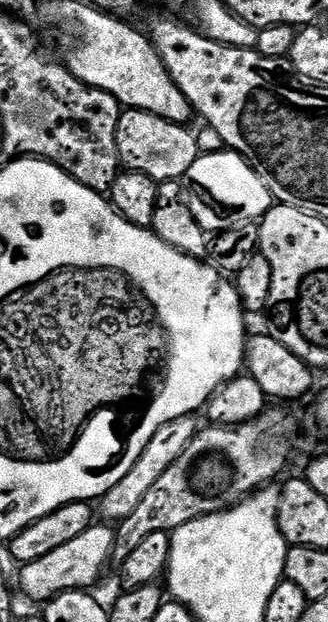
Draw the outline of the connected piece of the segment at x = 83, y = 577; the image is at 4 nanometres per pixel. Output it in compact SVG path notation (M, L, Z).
M93 525L86 529L74 541L54 549L54 553L46 553L46 557L38 557L38 561L25 563L19 568L20 587L28 599L39 605L46 605L51 599L57 599L67 591L92 589L100 579L100 574L113 562L112 550L116 544L116 533L111 526Z

